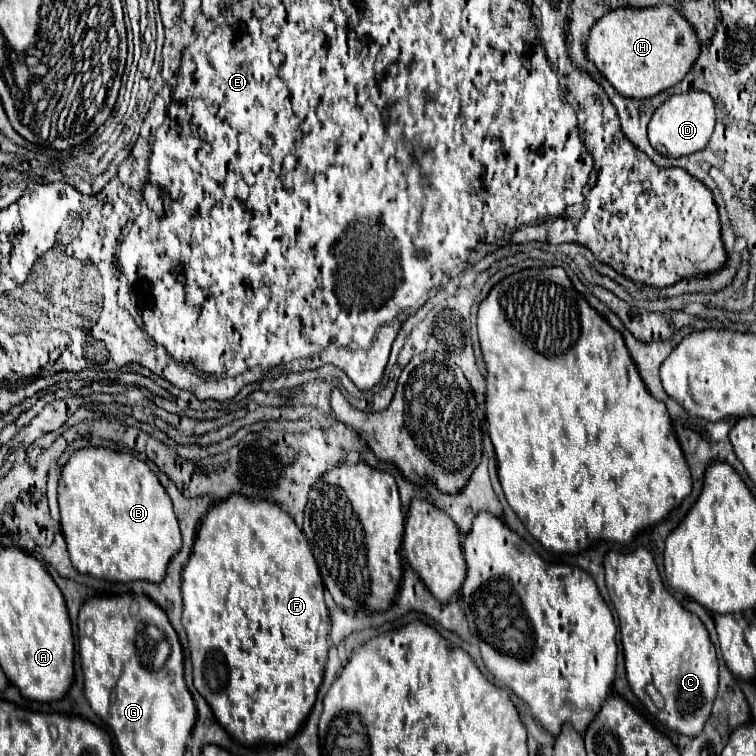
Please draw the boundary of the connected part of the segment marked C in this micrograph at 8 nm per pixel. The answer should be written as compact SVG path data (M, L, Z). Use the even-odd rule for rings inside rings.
M640 547L640 555L630 557L608 553L604 557L604 569L606 587L618 611L626 675L632 691L670 731L696 737L710 717L718 689L718 659L712 641L708 641L706 627L666 591L648 549ZM648 683L652 683L664 699L660 709L646 693Z

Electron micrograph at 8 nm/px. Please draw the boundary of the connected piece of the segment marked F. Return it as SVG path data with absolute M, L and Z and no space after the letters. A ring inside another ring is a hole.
M232 495L226 501L220 501L218 505L212 505L202 519L202 525L198 529L198 537L194 541L192 553L188 563L182 569L182 599L184 599L184 613L182 613L182 625L188 635L190 643L190 657L192 657L192 679L198 693L206 699L206 703L212 707L218 723L240 743L254 745L254 743L274 743L282 745L286 743L298 729L300 723L308 717L318 687L322 683L324 665L328 657L328 607L324 601L324 585L318 571L318 565L312 557L312 551L308 547L308 541L300 527L294 523L294 519L280 509L280 505L262 501L262 499L248 499L242 495Z

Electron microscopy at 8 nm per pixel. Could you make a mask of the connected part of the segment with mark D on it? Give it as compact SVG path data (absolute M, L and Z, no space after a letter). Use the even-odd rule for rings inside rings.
M688 91L666 99L652 115L648 125L648 139L652 147L664 157L682 157L704 149L714 131L714 101L704 91Z

